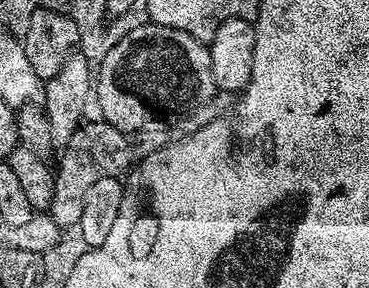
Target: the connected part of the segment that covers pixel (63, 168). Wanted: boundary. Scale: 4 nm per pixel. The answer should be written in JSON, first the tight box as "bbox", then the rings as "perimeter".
{"bbox":[48,112,199,229],"perimeter":[[[191,112],[183,118],[170,121],[155,119],[146,122],[135,133],[121,131],[113,125],[109,125],[102,119],[88,120],[80,124],[74,131],[60,152],[61,159],[55,167],[53,201],[48,207],[48,212],[54,222],[63,229],[71,229],[78,226],[85,194],[97,180],[103,177],[122,178],[130,174],[132,168],[151,152],[164,148],[165,145],[179,141],[186,136],[191,136],[199,126],[198,114]]]}

